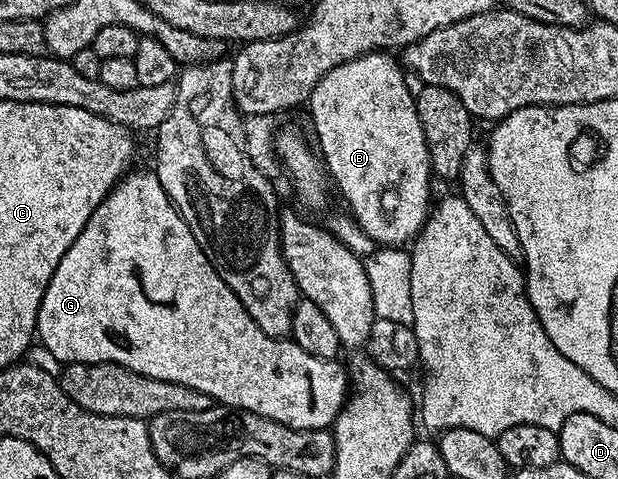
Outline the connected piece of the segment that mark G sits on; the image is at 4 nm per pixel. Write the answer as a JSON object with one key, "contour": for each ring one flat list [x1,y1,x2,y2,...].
{"contour":[[151,169,136,170,124,175,116,187,102,200,98,208,86,220,86,228,78,232,78,240,70,244,66,256,58,264,46,292,42,296,42,304,38,308,38,320,36,321,36,332,38,342,44,345,58,358,63,364,69,362,113,362,119,366,130,368,142,376,150,376,154,380,166,380,167,382,177,382,183,386,194,388,198,392,206,392,206,396,212,398,213,403,229,407,233,410,249,410,258,416,266,416,278,420,295,430,327,430,336,421,340,410,347,402,350,393,350,374,344,370,336,360,310,356,310,352,302,352,298,344,288,338,271,338,254,324,250,312,234,296,234,292,218,276,214,264,202,252,198,240,194,240,194,232,186,224,184,217,176,211,174,205,168,198,168,193,162,188,158,176]]}

